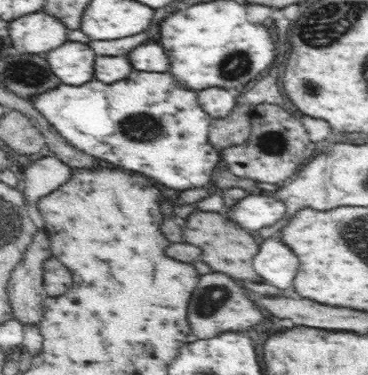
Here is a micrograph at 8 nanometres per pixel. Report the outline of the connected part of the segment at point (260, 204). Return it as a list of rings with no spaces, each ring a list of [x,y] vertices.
[[[259,192],[241,198],[231,210],[225,210],[239,226],[247,230],[261,230],[277,224],[285,216],[286,206],[273,195],[265,196]]]

